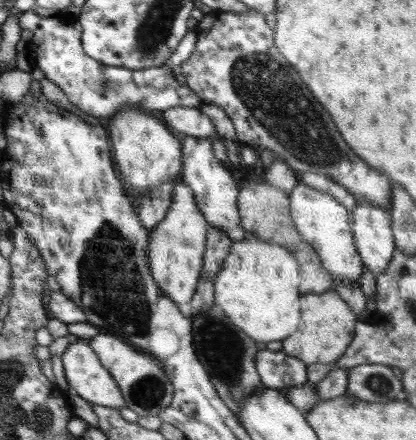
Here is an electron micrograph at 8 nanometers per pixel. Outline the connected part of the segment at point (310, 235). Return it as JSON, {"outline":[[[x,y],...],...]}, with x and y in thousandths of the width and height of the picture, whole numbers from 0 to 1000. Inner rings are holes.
{"outline":[[[724,416],[697,443],[700,495],[728,543],[748,555],[772,584],[774,602],[805,632],[805,643],[827,643],[837,652],[865,645],[870,630],[870,593],[861,564],[851,564],[853,541],[837,518],[841,491],[827,466],[796,441],[772,436]]]}

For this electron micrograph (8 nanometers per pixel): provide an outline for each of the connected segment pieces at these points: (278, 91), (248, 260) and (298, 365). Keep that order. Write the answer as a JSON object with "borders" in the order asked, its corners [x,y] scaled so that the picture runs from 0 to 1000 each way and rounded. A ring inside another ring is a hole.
{"borders":[[[[512,20],[502,30],[493,30],[486,45],[471,50],[464,61],[464,70],[474,77],[474,93],[469,111],[462,116],[457,132],[445,136],[435,145],[438,168],[450,182],[450,193],[464,202],[483,220],[486,232],[493,236],[517,236],[524,245],[531,245],[558,277],[555,295],[570,305],[567,318],[589,330],[630,332],[630,336],[644,336],[663,350],[663,355],[683,370],[697,377],[707,391],[726,395],[731,391],[757,389],[760,393],[781,398],[784,402],[803,409],[817,423],[827,423],[837,436],[846,439],[858,450],[858,461],[870,461],[880,455],[894,466],[913,468],[918,475],[938,477],[940,473],[940,434],[942,420],[938,405],[923,393],[913,393],[913,386],[894,382],[880,366],[865,364],[841,336],[837,327],[822,318],[817,300],[803,291],[803,277],[793,273],[788,255],[769,241],[769,232],[750,218],[750,209],[736,200],[736,191],[721,182],[721,173],[712,168],[712,157],[697,150],[697,143],[673,123],[673,116],[659,105],[661,95],[654,95],[654,82],[661,82],[659,73],[649,68],[644,52],[635,50],[635,34],[627,27],[615,27],[601,20],[596,27],[543,27],[524,20]]],[[[582,543],[555,555],[553,573],[512,645],[522,691],[558,732],[618,777],[680,775],[721,741],[721,664],[716,664],[716,598],[707,575],[668,552],[620,543]]],[[[627,795],[615,832],[632,875],[642,882],[726,877],[738,866],[738,827],[692,809],[680,795]]]]}

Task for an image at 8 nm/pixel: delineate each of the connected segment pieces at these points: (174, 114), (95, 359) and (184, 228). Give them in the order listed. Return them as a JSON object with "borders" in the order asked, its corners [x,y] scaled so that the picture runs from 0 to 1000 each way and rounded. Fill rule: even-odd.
{"borders":[[[[413,243],[392,250],[399,280],[438,307],[500,316],[514,300],[529,300],[500,261],[478,243]]],[[[207,773],[168,780],[147,809],[156,857],[188,900],[224,918],[291,930],[300,902],[267,843],[250,836],[228,793]]],[[[435,411],[418,423],[413,464],[399,482],[397,495],[368,518],[361,530],[361,611],[373,645],[382,650],[385,664],[428,691],[457,689],[476,659],[481,627],[495,573],[498,525],[505,523],[505,505],[488,491],[478,475],[469,441],[447,418]]]]}

